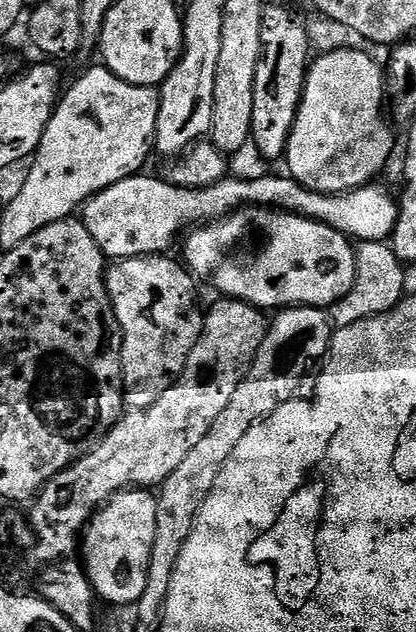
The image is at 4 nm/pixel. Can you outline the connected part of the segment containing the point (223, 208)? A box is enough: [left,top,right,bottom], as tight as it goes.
[79,174,398,261]

